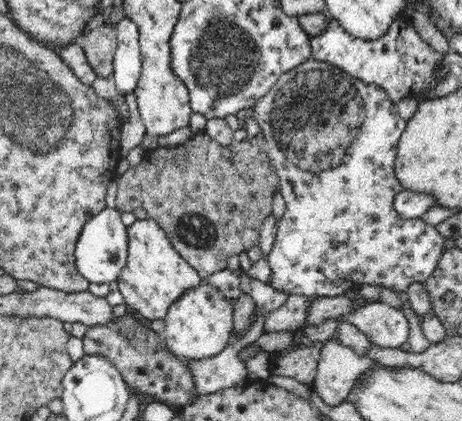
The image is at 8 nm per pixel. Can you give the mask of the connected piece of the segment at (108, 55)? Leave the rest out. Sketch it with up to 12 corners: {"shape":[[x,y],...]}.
{"shape":[[103,24],[78,42],[97,77],[113,74],[116,29]]}

